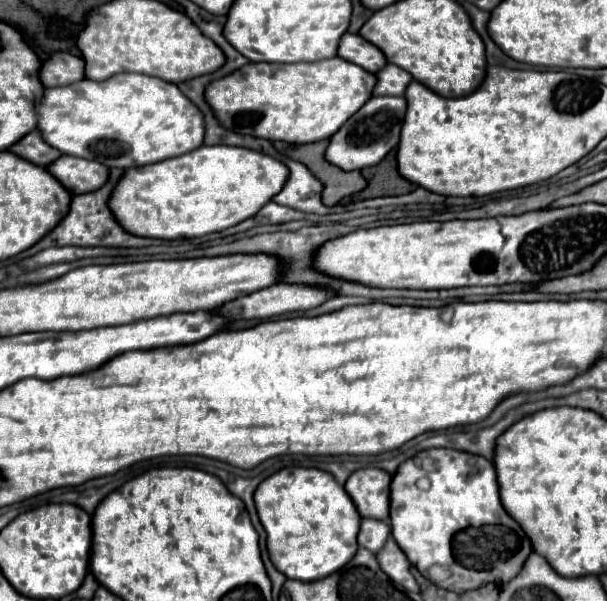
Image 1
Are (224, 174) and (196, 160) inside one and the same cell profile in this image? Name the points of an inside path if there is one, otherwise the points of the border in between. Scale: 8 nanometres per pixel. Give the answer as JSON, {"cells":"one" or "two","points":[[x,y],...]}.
{"cells":"one","points":[[194,167]]}

